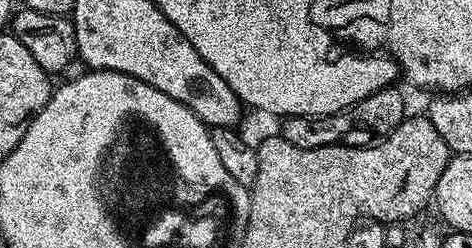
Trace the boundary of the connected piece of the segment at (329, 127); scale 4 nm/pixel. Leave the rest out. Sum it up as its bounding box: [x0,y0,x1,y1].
[278,88,404,148]

